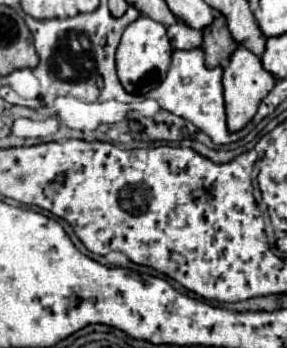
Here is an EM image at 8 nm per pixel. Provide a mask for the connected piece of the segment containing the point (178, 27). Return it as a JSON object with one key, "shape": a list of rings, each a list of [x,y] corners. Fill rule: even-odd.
{"shape":[[[176,22],[168,28],[168,38],[176,50],[194,50],[202,46],[202,32],[190,28],[184,22]]]}

